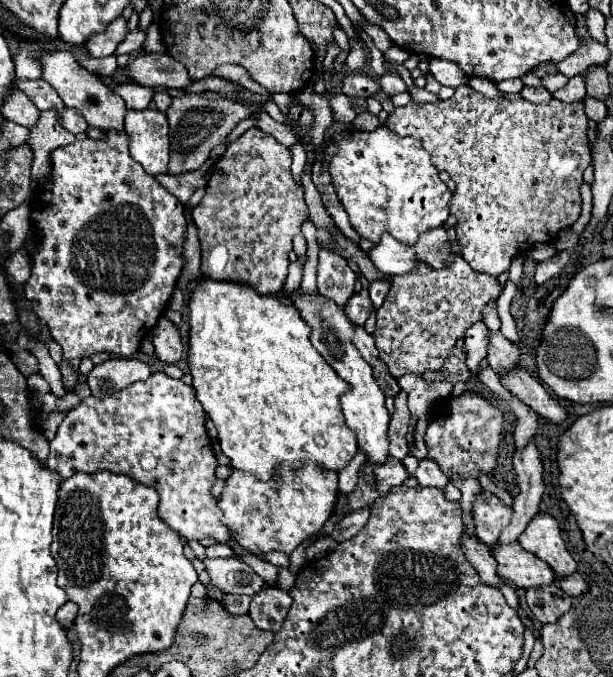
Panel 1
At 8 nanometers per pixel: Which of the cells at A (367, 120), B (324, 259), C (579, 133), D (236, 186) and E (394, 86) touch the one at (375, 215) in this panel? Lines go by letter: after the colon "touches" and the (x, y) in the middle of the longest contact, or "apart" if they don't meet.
A: touches (366, 130)
B: apart
C: touches (415, 138)
D: apart
E: apart

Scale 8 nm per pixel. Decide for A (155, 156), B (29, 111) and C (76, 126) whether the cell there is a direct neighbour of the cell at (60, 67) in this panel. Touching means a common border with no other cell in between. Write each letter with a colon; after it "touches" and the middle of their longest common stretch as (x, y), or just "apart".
A: touches (124, 119)
B: apart
C: touches (79, 114)

